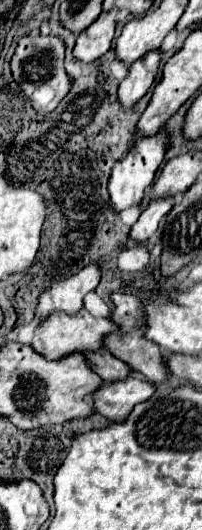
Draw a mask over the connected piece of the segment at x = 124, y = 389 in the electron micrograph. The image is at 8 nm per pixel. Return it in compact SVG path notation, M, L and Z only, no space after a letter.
M124 378L118 382L102 384L94 390L92 406L98 414L106 416L112 422L122 422L134 404L148 400L154 394L154 386L146 380L138 378Z

